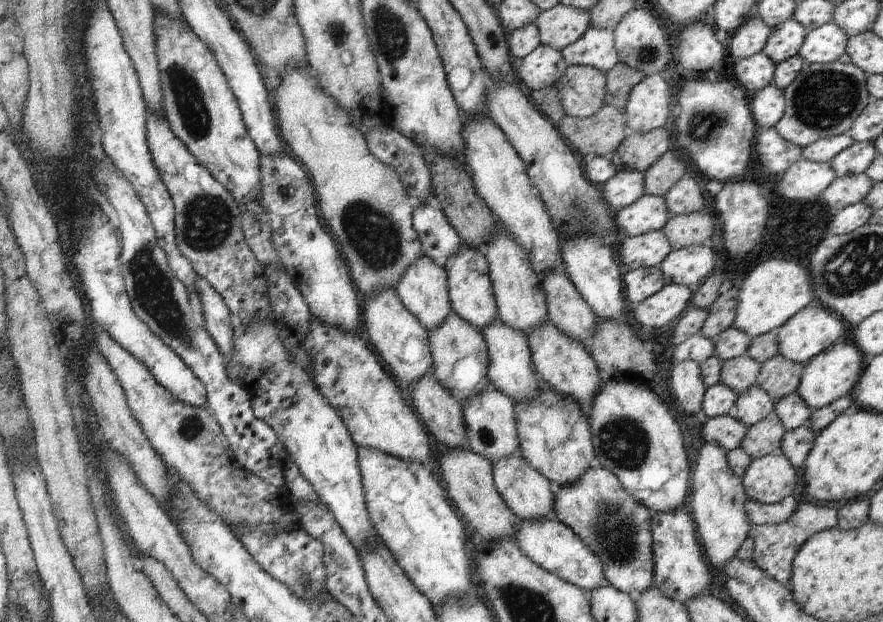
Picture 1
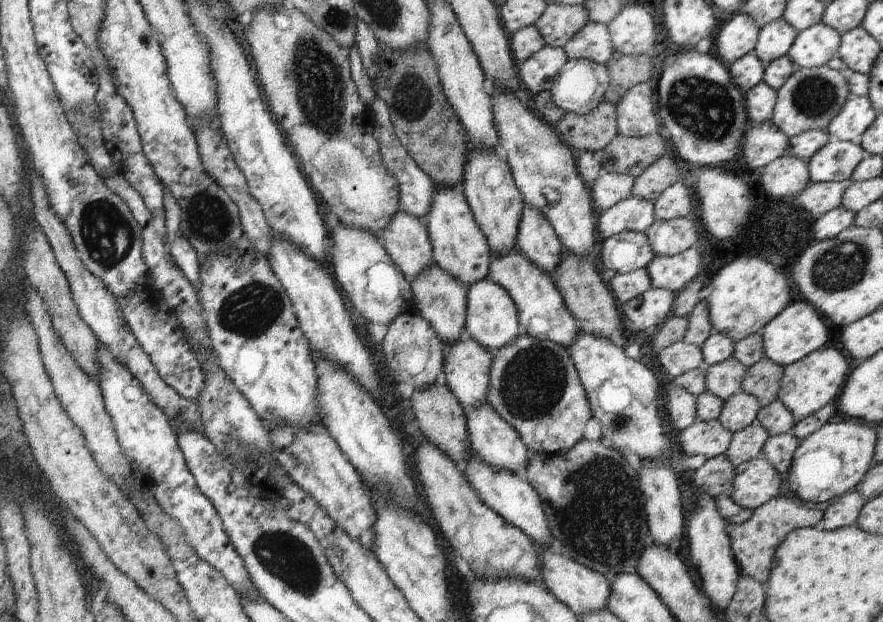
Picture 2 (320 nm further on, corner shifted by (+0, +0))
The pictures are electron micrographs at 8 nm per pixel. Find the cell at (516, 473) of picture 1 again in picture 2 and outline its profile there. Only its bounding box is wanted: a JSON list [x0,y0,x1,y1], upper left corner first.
[464,401,530,474]

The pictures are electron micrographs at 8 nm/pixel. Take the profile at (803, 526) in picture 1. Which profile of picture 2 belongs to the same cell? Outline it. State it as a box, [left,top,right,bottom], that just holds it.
[725,496,823,584]

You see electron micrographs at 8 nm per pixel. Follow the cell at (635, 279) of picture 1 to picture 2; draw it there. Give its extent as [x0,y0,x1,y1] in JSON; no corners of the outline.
[607,269,651,304]

